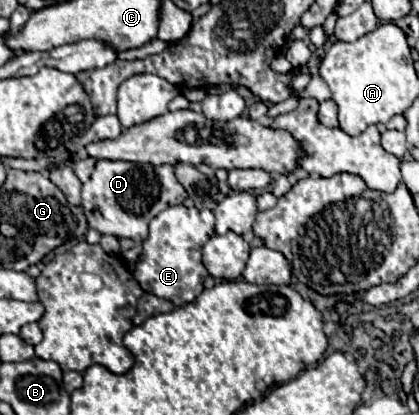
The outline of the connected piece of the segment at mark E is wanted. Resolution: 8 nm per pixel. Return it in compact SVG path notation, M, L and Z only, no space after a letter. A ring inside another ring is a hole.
M175 205L161 211L149 223L149 237L143 241L143 259L135 265L135 279L141 289L157 297L169 299L177 307L187 305L203 291L203 281L209 275L201 261L205 241L215 233L215 217L209 209Z

